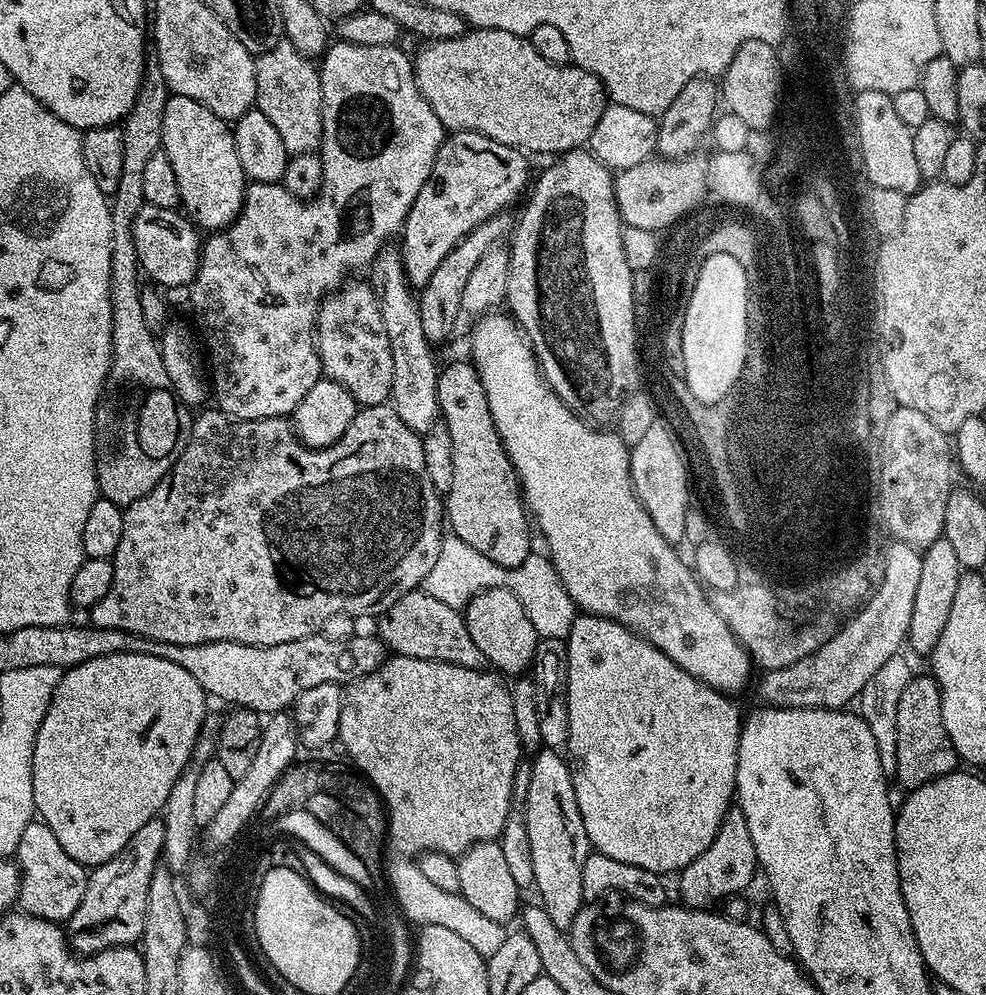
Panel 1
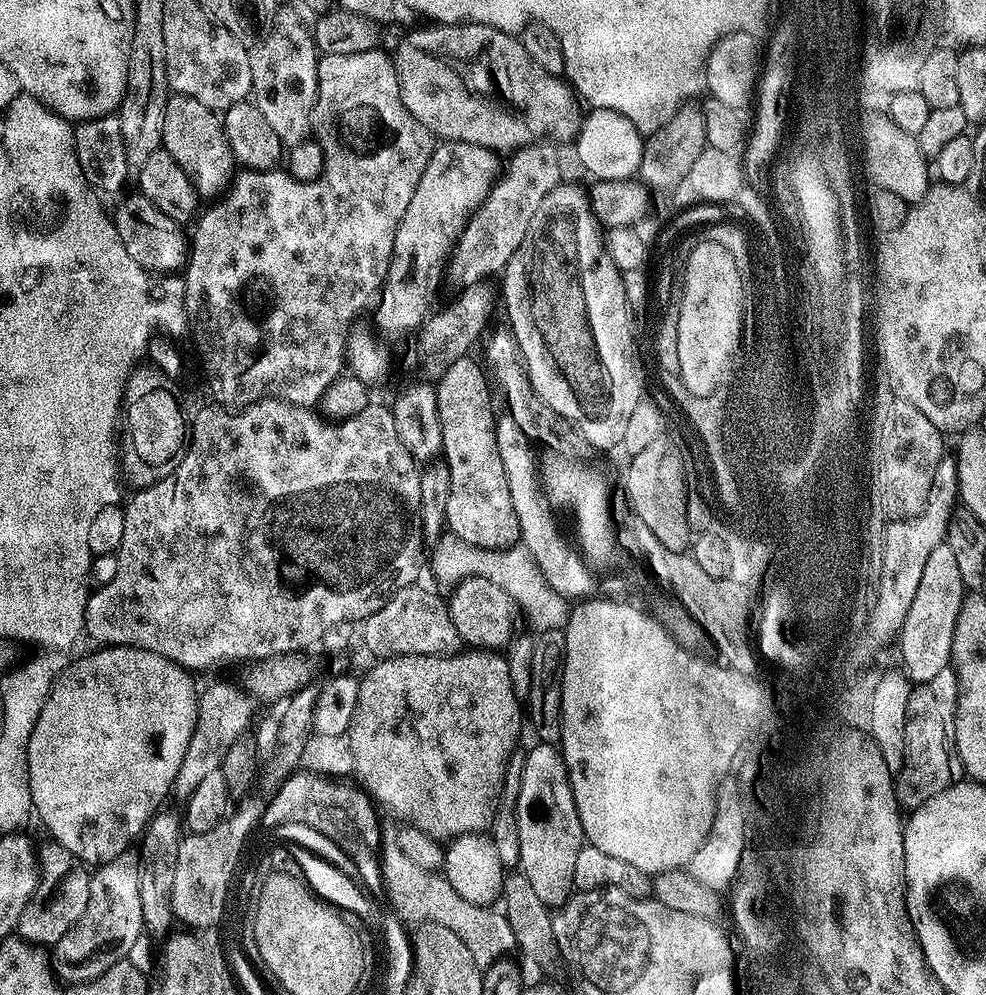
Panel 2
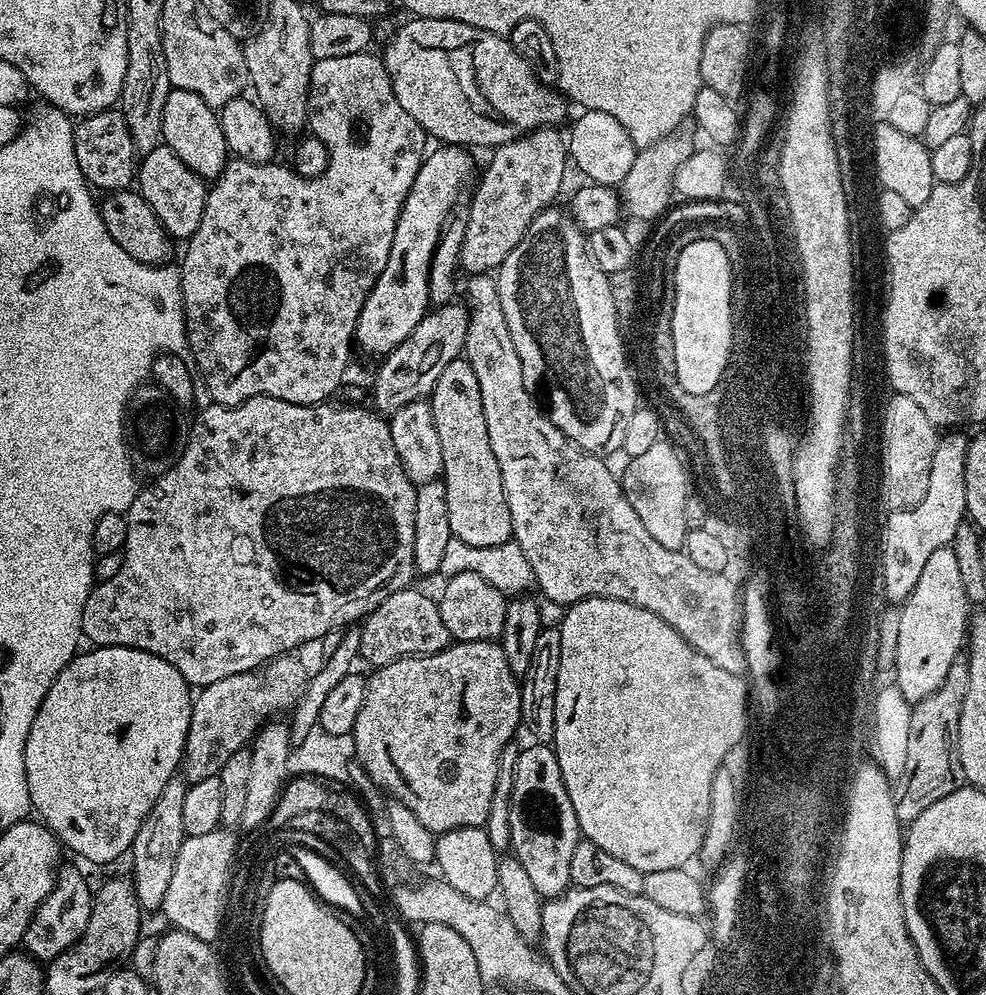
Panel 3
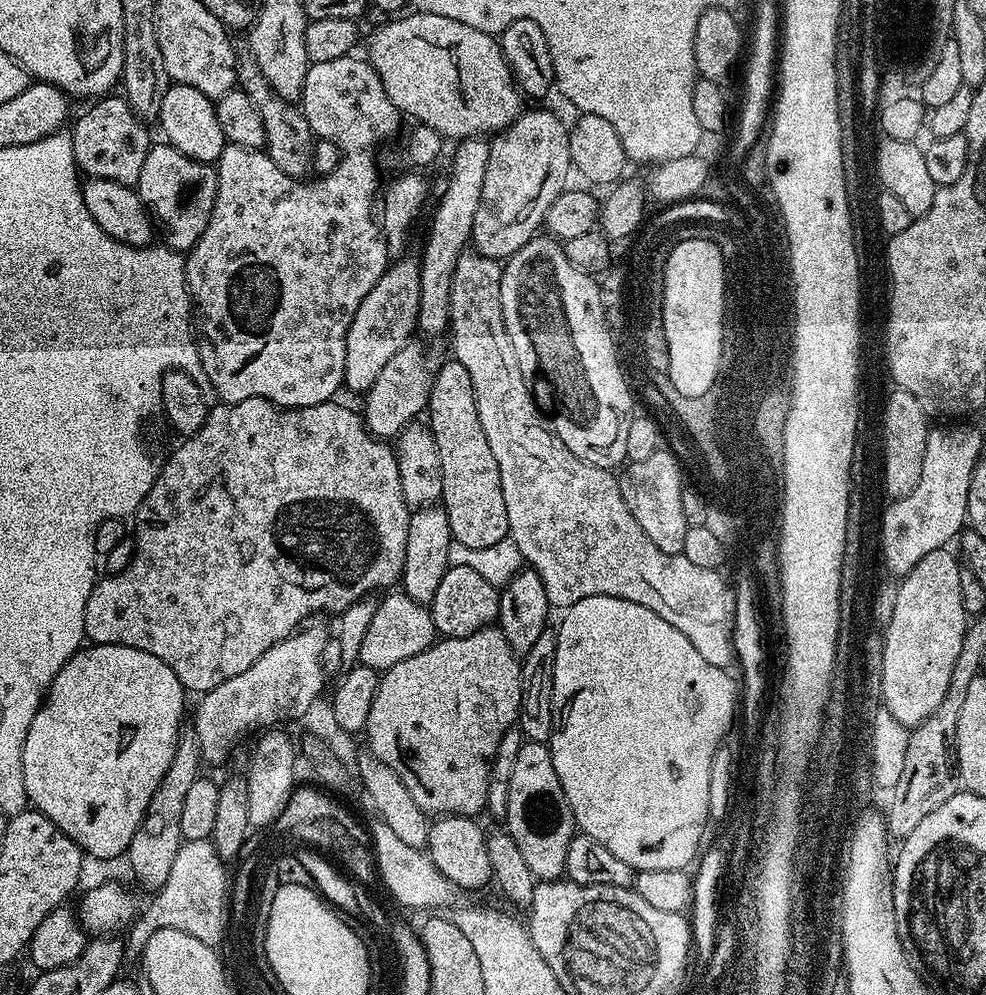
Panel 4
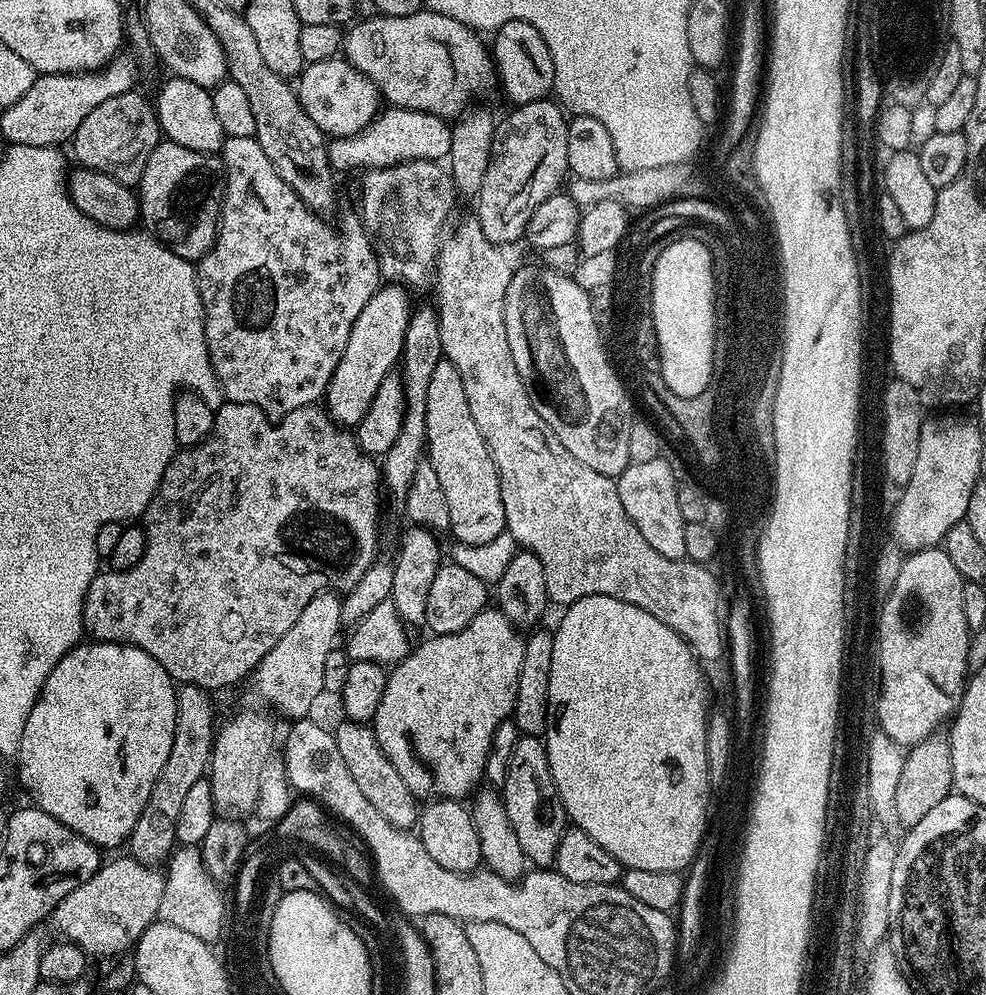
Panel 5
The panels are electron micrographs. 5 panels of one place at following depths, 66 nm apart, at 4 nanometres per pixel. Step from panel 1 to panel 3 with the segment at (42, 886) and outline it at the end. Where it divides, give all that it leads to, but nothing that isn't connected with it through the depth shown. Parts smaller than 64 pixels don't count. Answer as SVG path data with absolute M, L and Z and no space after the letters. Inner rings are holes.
M68 864L55 873L50 894L36 907L36 912L28 922L24 931L23 943L28 944L27 951L37 961L50 962L56 956L63 956L79 940L90 920L92 913L93 889L88 889L88 880L75 868Z

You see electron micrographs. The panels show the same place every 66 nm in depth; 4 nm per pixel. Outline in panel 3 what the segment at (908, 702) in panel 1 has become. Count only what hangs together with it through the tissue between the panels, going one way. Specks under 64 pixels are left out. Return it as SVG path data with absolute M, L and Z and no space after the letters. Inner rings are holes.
M958 655L952 663L947 678L938 690L918 700L911 707L909 737L906 738L906 765L902 774L892 784L895 814L902 824L911 823L938 797L945 797L958 786L957 781L954 781L956 766L952 725L960 718L961 702L968 688L968 659L963 655Z

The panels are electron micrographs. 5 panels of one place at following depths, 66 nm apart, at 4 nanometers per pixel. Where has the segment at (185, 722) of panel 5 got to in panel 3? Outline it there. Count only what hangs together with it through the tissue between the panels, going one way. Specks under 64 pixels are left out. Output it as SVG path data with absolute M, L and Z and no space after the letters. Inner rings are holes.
M179 775L170 778L166 782L166 790L154 802L148 817L142 822L138 834L134 838L130 849L132 856L132 873L130 879L132 887L136 889L136 897L141 909L145 913L159 913L163 906L163 898L169 889L170 878L173 877L175 858L185 840L184 823L182 822L182 806L188 793L185 781Z

